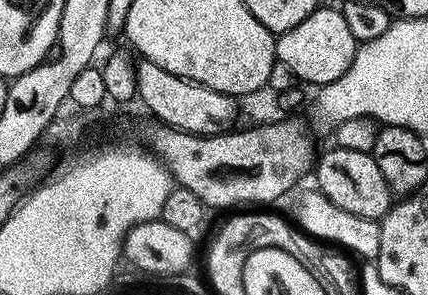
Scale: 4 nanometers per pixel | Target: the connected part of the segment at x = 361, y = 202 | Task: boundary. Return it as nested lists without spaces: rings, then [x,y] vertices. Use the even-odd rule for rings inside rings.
[[[334,145],[333,150],[320,151],[315,162],[317,174],[316,189],[331,204],[343,208],[343,212],[351,212],[360,218],[380,220],[389,213],[391,191],[383,172],[379,172],[379,164],[375,164],[372,154],[355,152],[351,148]]]

